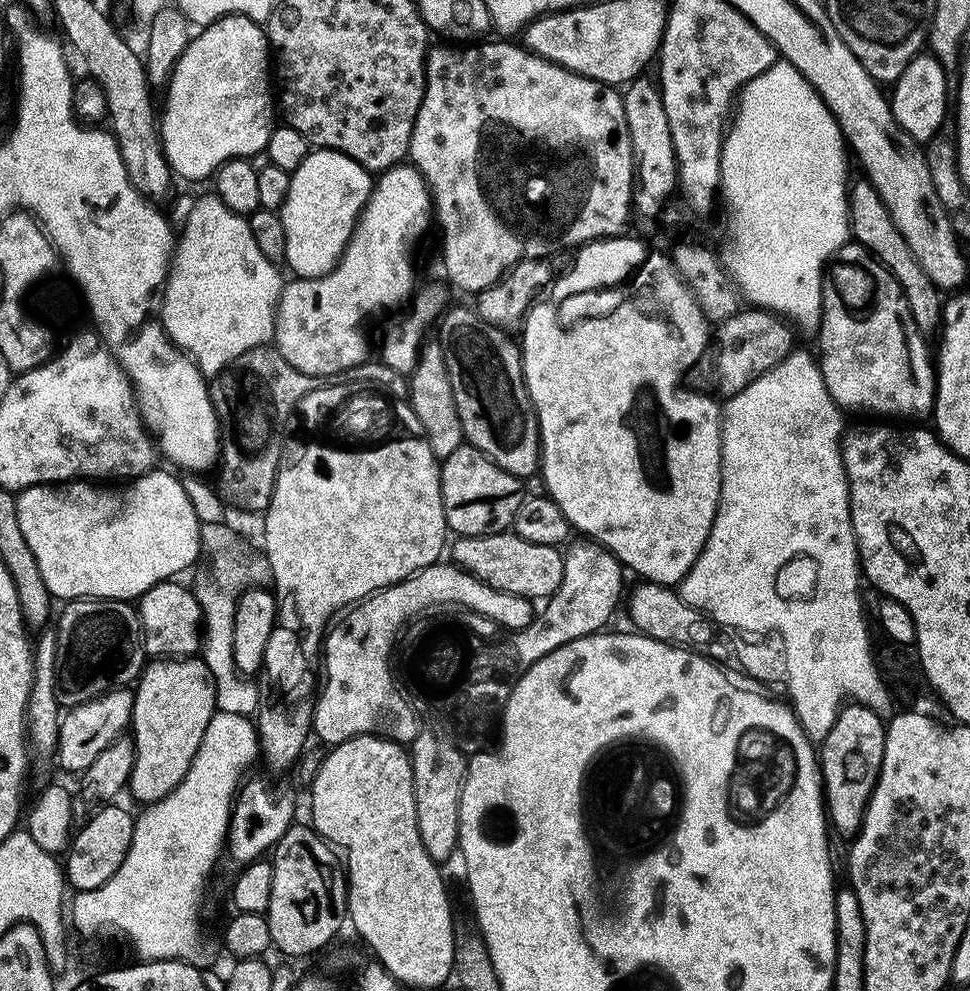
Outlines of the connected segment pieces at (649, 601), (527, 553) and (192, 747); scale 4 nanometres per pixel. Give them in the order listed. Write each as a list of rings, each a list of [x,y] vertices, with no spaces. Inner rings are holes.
[[[647,582],[637,583],[637,588],[631,589],[630,595],[626,600],[626,612],[628,608],[628,616],[632,619],[632,624],[637,633],[642,636],[649,636],[663,644],[669,644],[675,648],[684,648],[687,652],[696,652],[699,656],[705,656],[706,659],[719,664],[721,668],[732,674],[739,674],[742,670],[742,656],[744,650],[742,646],[742,638],[745,633],[736,632],[732,628],[722,626],[718,622],[714,622],[706,614],[702,614],[698,610],[694,610],[689,604],[683,603],[675,591],[671,587],[663,584],[649,584]]]
[[[511,530],[493,536],[466,536],[457,539],[451,545],[450,556],[457,568],[463,568],[486,586],[533,602],[547,602],[560,589],[566,574],[564,552],[560,548],[534,546],[534,542],[518,538]]]
[[[156,658],[145,667],[144,673],[140,675],[138,683],[135,685],[136,701],[134,702],[134,714],[132,715],[132,724],[130,727],[130,736],[136,743],[136,761],[133,764],[132,778],[130,783],[130,793],[134,799],[140,803],[140,806],[156,804],[160,800],[164,800],[171,794],[175,788],[180,785],[186,778],[186,774],[190,774],[190,766],[194,762],[194,758],[198,754],[198,750],[202,746],[202,738],[206,738],[206,729],[210,727],[210,718],[214,718],[217,714],[217,698],[215,680],[211,676],[210,670],[200,658]]]

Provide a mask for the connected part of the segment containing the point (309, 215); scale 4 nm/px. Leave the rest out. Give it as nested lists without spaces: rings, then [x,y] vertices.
[[[313,151],[302,162],[302,166],[292,173],[290,182],[290,198],[286,198],[283,210],[284,225],[286,226],[287,267],[292,267],[292,276],[302,280],[313,280],[330,274],[339,266],[352,235],[356,232],[356,224],[368,200],[372,197],[374,187],[373,173],[367,172],[358,162],[346,158],[340,152]]]

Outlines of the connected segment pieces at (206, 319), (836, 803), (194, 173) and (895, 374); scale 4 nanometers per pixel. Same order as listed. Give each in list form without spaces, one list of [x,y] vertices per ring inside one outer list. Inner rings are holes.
[[[209,194],[193,206],[184,224],[184,236],[182,232],[179,237],[172,271],[168,273],[168,285],[164,288],[162,323],[173,344],[200,365],[205,377],[215,378],[247,352],[273,343],[280,296],[286,283],[285,277],[280,277],[280,270],[262,254],[262,250],[258,250],[251,223],[231,212],[219,196]]]
[[[849,703],[840,711],[840,717],[834,722],[834,730],[830,730],[826,742],[819,749],[820,770],[824,773],[826,811],[830,817],[830,824],[835,835],[837,832],[840,836],[855,838],[860,833],[868,803],[874,794],[882,770],[882,758],[886,754],[887,733],[888,729],[885,721],[878,714],[874,714],[869,708],[863,708],[861,704]]]
[[[245,16],[225,17],[222,20],[217,20],[216,23],[205,27],[193,39],[192,43],[183,54],[179,64],[175,67],[172,78],[167,85],[168,98],[166,100],[166,112],[160,118],[160,137],[161,148],[164,151],[164,156],[168,160],[169,167],[175,177],[180,177],[188,182],[202,182],[206,179],[208,181],[213,179],[218,169],[220,169],[226,162],[238,159],[253,159],[260,153],[265,153],[268,149],[269,140],[272,137],[272,130],[274,121],[271,120],[271,112],[268,111],[268,104],[270,102],[270,94],[272,95],[272,78],[269,74],[270,70],[270,45],[265,29],[254,23]]]
[[[849,243],[839,256],[835,257],[834,263],[831,265],[830,271],[824,278],[824,321],[820,324],[818,333],[820,339],[820,352],[818,351],[818,363],[824,381],[826,382],[826,390],[830,390],[830,398],[834,398],[834,402],[841,408],[852,412],[877,412],[877,417],[888,418],[884,416],[924,416],[933,411],[936,406],[936,382],[938,379],[937,369],[934,367],[934,356],[928,353],[929,341],[920,332],[919,326],[914,322],[914,314],[910,314],[910,302],[906,302],[906,294],[902,290],[902,286],[890,274],[890,270],[886,265],[867,252],[865,248],[859,244]]]

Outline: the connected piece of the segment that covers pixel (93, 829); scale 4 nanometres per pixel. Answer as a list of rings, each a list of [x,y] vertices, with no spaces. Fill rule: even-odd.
[[[104,806],[84,829],[75,833],[74,839],[66,853],[66,880],[73,884],[76,892],[98,890],[122,870],[122,862],[126,862],[126,854],[130,854],[130,846],[134,846],[134,830],[137,817],[131,816],[124,808]]]

